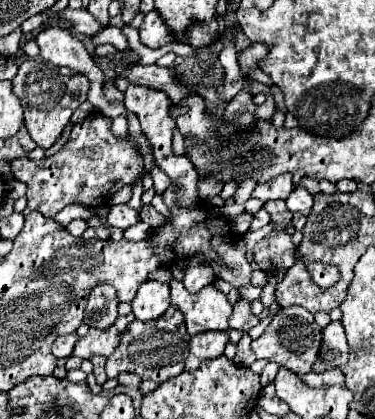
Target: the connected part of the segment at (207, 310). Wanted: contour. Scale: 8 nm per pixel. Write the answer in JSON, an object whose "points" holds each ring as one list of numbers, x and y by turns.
{"points":[[172,280,170,288,172,304,184,314,188,334,194,336,206,330,228,330,232,304,212,284,204,286,196,294,188,294,180,280]]}

